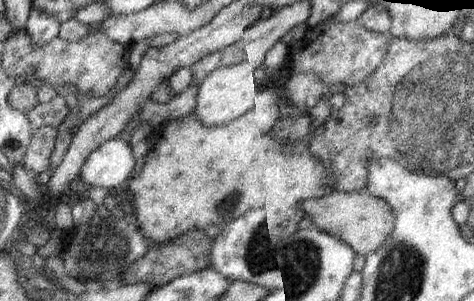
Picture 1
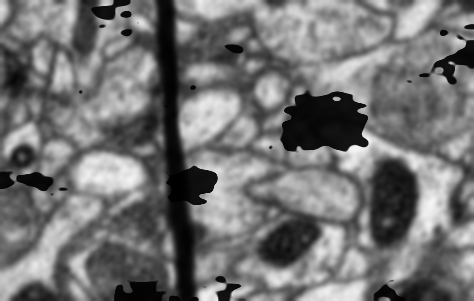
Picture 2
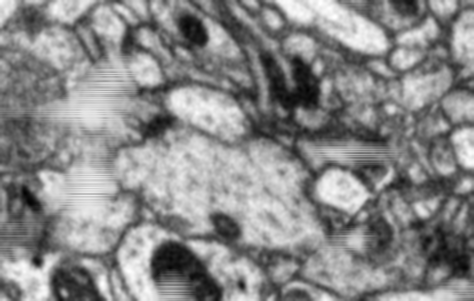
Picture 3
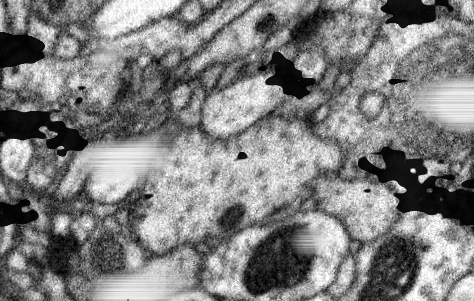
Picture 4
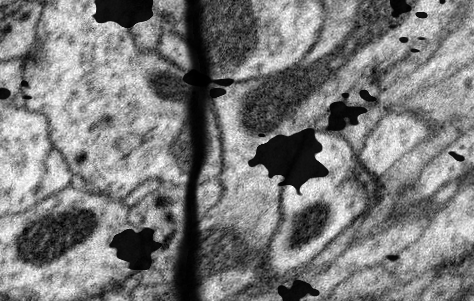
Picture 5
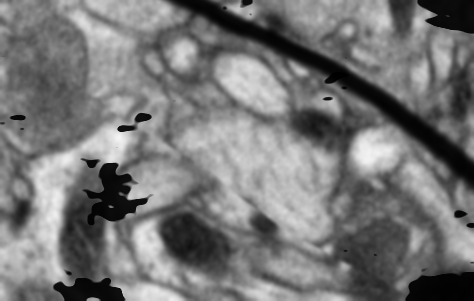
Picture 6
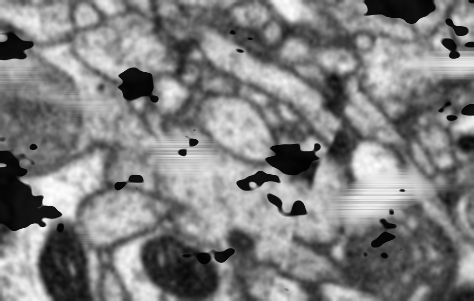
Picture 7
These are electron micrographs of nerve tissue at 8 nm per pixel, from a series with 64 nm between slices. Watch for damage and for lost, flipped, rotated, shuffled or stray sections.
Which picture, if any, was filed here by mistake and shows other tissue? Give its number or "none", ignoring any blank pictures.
5

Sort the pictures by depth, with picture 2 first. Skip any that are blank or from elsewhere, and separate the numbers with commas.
2, 6, 7, 1, 4, 3

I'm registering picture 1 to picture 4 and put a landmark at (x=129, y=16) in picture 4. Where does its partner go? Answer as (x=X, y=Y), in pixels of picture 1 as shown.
(x=128, y=0)

